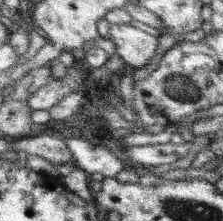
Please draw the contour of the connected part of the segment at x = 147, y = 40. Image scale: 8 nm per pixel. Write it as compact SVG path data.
M111 24L110 38L131 69L146 67L158 55L160 38L131 24Z

